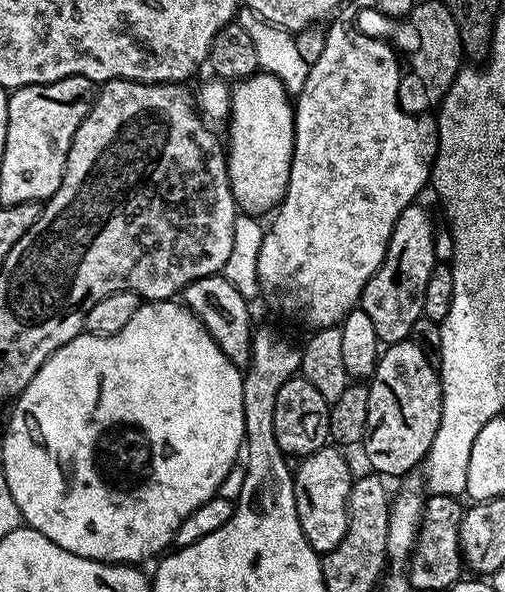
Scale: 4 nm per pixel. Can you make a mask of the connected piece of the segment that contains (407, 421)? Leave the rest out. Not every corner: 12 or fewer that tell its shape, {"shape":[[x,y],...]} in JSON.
{"shape":[[418,341],[393,342],[369,379],[361,449],[410,475],[441,424],[443,385]]}

